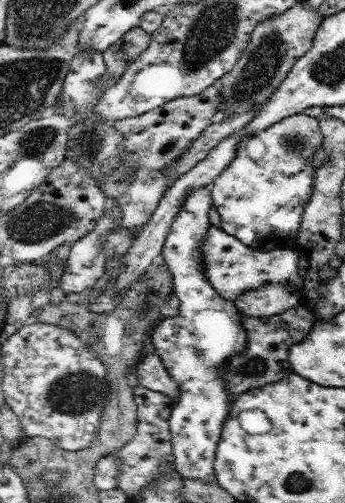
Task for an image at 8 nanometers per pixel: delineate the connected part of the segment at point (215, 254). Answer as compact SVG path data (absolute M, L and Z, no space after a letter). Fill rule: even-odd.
M211 225L198 248L202 254L202 271L209 284L225 299L234 300L243 292L258 289L265 283L297 284L299 281L299 255L295 248L257 252L245 246L238 238L227 234L221 227Z

